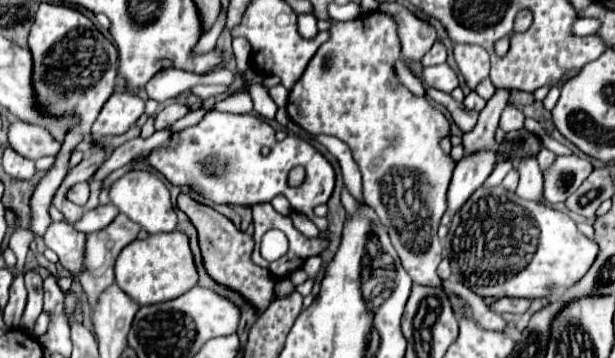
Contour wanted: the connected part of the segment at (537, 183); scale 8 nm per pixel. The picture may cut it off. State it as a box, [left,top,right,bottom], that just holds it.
[516,157,542,201]

